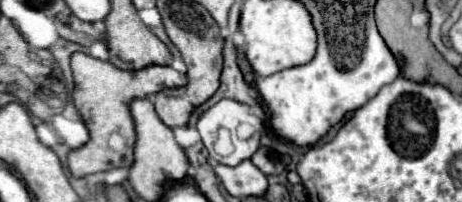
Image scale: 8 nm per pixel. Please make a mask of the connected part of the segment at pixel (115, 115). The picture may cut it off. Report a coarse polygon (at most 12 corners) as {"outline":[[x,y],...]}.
{"outline":[[83,52],[73,104],[89,142],[75,178],[133,164],[133,98],[187,84],[171,66],[127,72]]}

